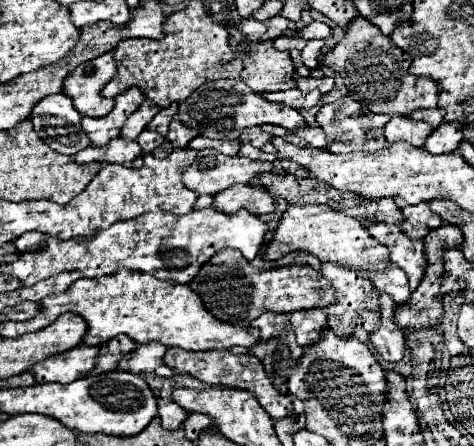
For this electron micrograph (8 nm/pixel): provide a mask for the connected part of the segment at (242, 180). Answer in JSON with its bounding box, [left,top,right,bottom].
[183,156,273,194]

